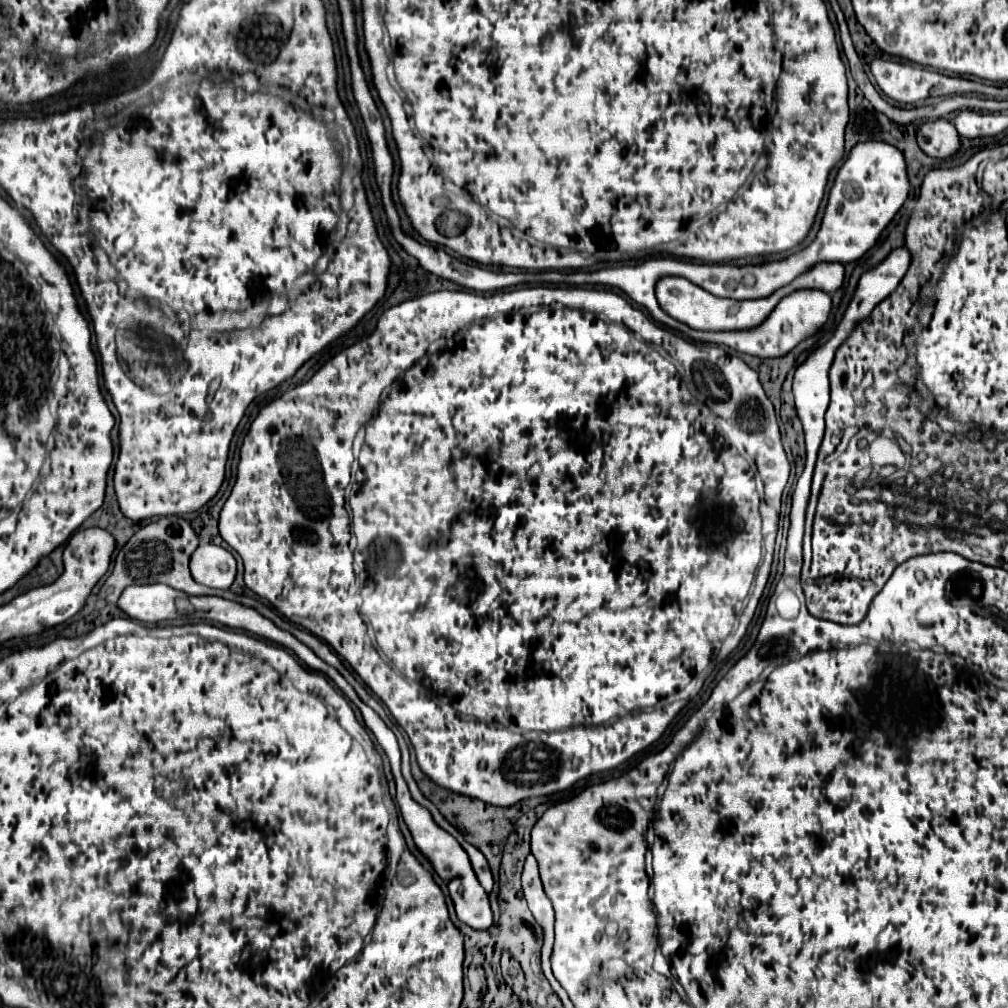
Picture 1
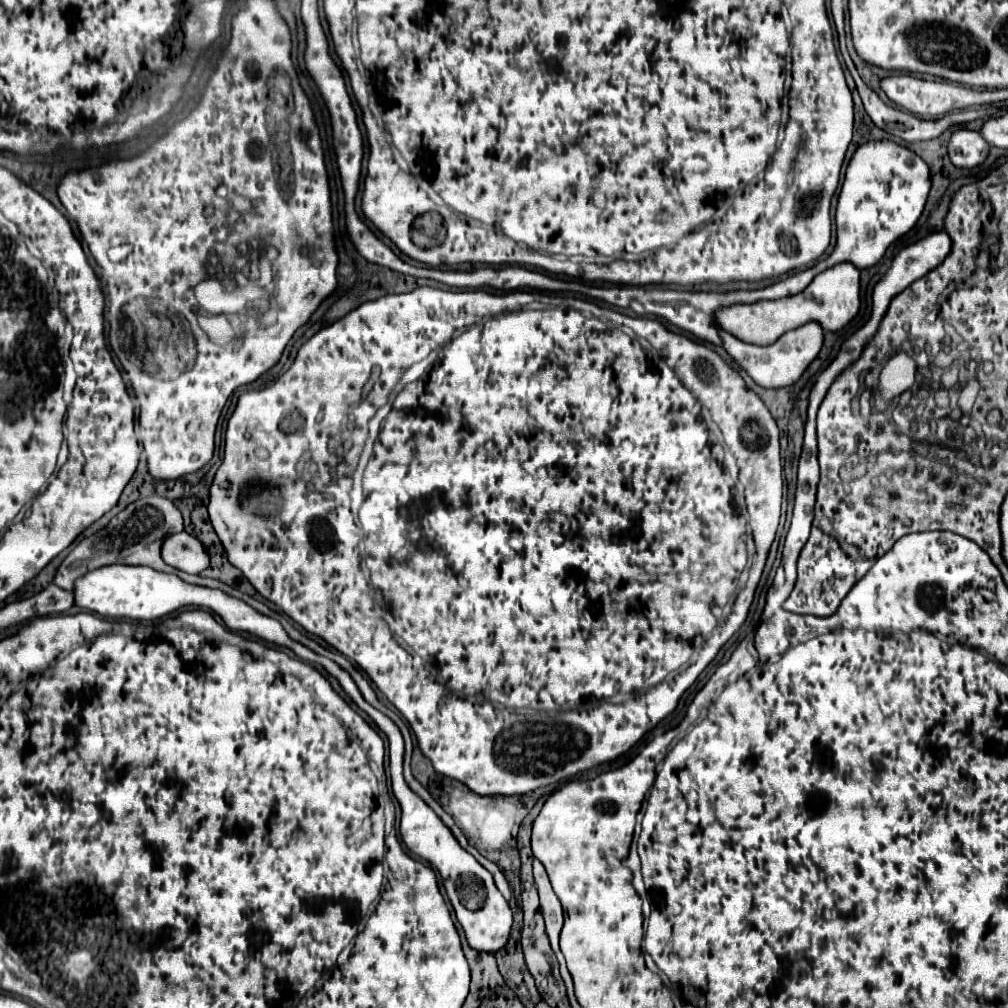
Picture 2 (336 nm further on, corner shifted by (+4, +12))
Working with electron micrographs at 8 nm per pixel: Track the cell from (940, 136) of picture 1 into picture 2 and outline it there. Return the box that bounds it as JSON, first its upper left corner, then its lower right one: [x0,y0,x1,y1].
[948,129,988,167]

